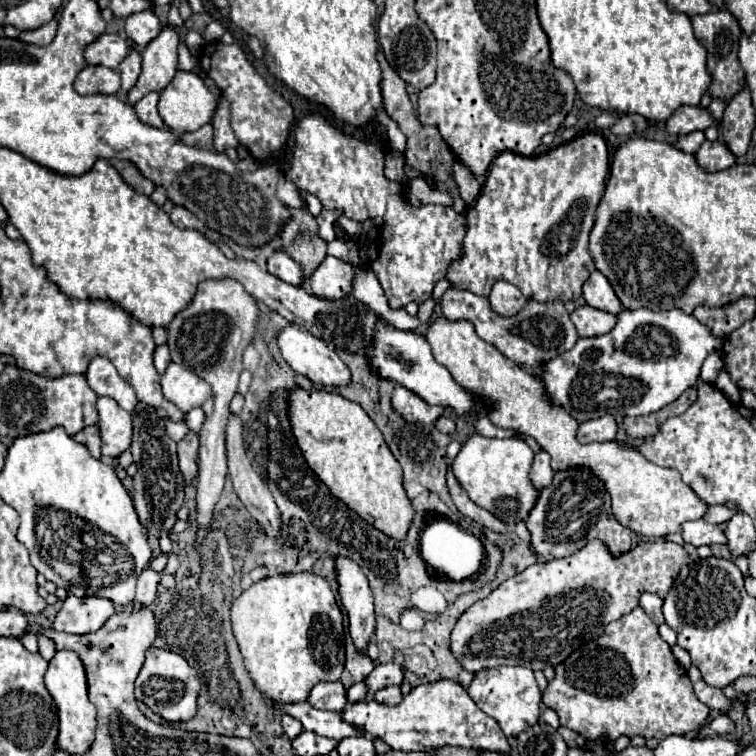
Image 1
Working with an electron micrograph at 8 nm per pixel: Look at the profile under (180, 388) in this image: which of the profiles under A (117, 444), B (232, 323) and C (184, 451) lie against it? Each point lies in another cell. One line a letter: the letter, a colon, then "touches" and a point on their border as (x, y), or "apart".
A: apart
B: touches (197, 375)
C: apart

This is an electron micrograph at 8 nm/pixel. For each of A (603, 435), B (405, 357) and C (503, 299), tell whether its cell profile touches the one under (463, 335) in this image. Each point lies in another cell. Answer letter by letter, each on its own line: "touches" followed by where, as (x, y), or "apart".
A: touches (590, 442)
B: touches (450, 373)
C: apart

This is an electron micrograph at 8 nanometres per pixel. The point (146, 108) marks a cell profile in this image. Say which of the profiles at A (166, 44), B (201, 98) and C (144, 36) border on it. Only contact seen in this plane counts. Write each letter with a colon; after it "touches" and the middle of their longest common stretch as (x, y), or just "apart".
A: touches (145, 95)
B: touches (159, 112)
C: apart

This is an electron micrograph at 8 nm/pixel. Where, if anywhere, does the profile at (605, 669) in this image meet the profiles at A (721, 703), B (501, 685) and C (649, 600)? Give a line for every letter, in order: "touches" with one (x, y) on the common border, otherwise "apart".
A: touches (695, 692)
B: touches (541, 698)
C: touches (647, 614)

